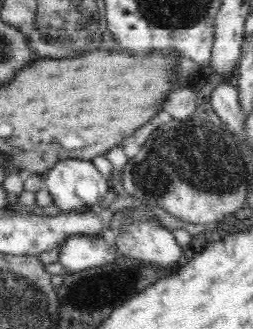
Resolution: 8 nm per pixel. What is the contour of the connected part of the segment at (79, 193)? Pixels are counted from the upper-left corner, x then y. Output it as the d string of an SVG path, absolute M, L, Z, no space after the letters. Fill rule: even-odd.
M72 158L59 161L54 167L44 171L42 177L44 186L62 213L72 213L73 211L85 213L110 191L110 179L98 171L92 160Z

